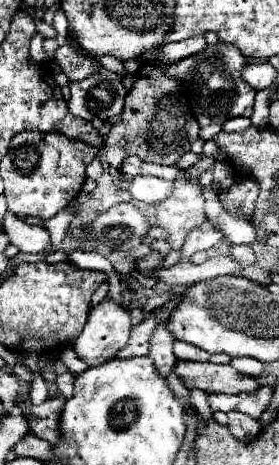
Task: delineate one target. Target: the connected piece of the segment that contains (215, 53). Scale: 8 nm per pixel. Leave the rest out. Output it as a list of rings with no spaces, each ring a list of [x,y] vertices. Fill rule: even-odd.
[[[215,43],[207,45],[203,51],[191,57],[185,57],[169,65],[165,75],[177,79],[185,87],[199,127],[207,127],[211,123],[223,125],[233,117],[251,117],[255,91],[253,87],[249,87],[249,83],[241,79],[241,67],[245,65],[245,55],[239,55],[237,47],[229,47],[229,43]]]

